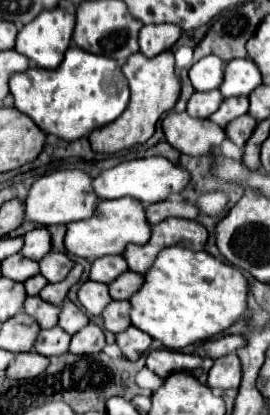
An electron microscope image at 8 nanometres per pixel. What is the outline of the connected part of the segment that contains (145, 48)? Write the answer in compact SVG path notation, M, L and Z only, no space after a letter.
M154 24L154 26L142 26L140 30L140 52L148 58L158 56L164 50L170 50L182 30L176 24Z

